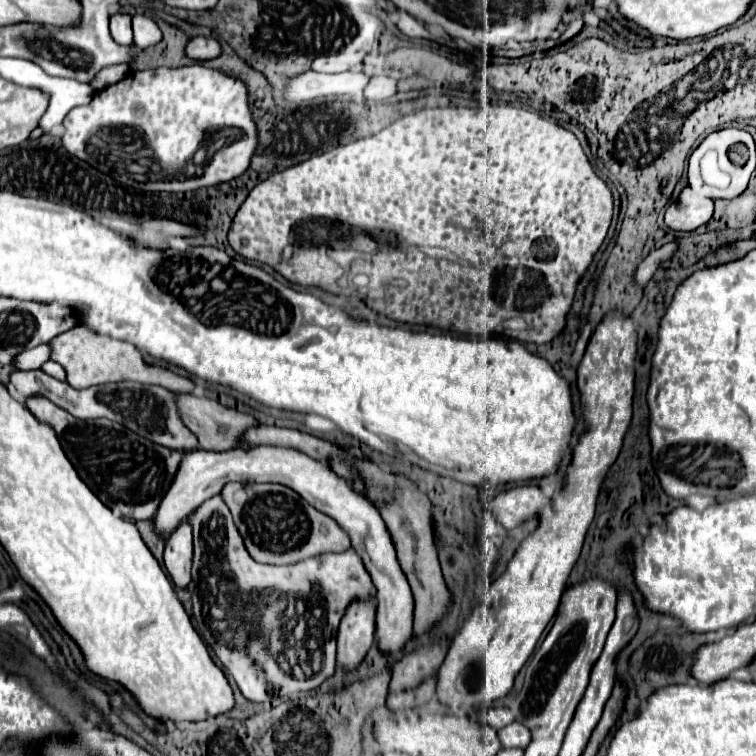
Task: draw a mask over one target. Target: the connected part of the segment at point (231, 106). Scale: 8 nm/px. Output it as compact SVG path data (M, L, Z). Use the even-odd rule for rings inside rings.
M202 64L182 68L140 70L120 82L98 90L90 104L74 108L64 118L62 146L76 158L92 158L92 166L116 182L142 192L190 192L216 186L242 176L258 146L258 128L248 104L248 86L234 76ZM208 130L218 132L218 150L198 158L198 150L208 140Z

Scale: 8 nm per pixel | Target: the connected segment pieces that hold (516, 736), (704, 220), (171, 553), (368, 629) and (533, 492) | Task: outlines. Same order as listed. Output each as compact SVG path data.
M520 722L508 724L506 728L498 730L498 734L500 734L500 742L504 748L526 748L532 740L530 730Z
M690 186L682 190L678 202L672 202L666 210L666 226L676 232L692 232L710 222L714 214L714 200L696 194Z
M182 522L166 540L164 548L164 566L178 588L186 588L192 580L190 568L192 568L192 532L186 522Z
M356 602L346 610L338 630L338 664L344 672L356 670L374 644L374 602Z
M528 484L502 492L494 500L484 504L506 530L512 530L516 526L522 526L530 518L540 520L544 510L550 506L550 498L544 496L538 486Z

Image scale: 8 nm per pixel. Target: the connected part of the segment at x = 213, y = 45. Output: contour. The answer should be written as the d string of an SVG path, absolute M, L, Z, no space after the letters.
M196 36L186 46L186 54L194 60L212 60L212 58L218 58L222 54L222 48L220 48L220 42L216 38Z

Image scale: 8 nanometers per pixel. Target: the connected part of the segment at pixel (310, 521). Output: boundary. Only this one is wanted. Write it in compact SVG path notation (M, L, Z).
M228 482L222 490L234 522L244 538L250 556L264 564L292 564L322 552L344 552L350 548L350 536L336 520L312 508L300 494L280 484L238 484Z

